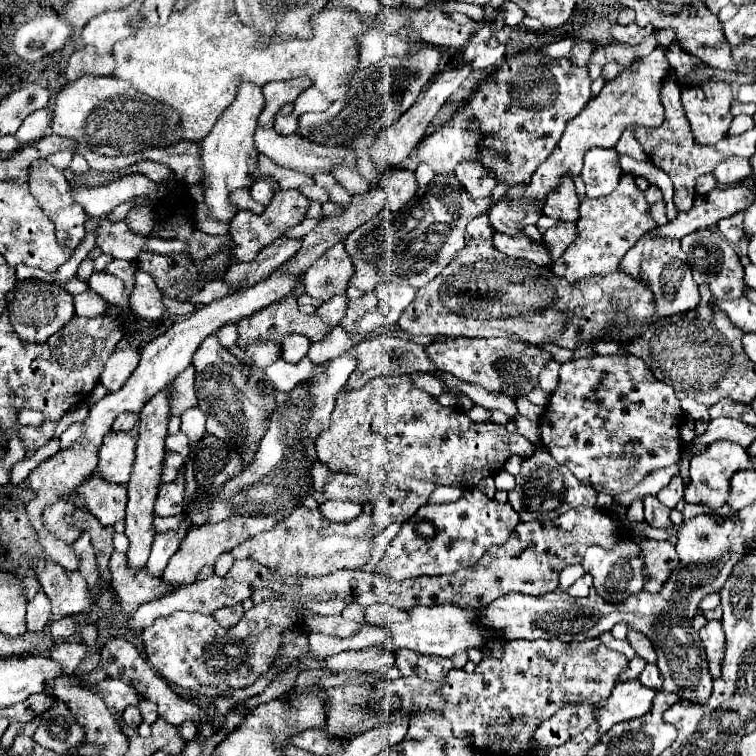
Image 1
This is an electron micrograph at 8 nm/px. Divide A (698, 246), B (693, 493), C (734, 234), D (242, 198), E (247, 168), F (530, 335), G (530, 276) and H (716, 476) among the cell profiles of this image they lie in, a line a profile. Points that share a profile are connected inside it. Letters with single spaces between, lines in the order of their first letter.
A
B H
C
D
E
F G

